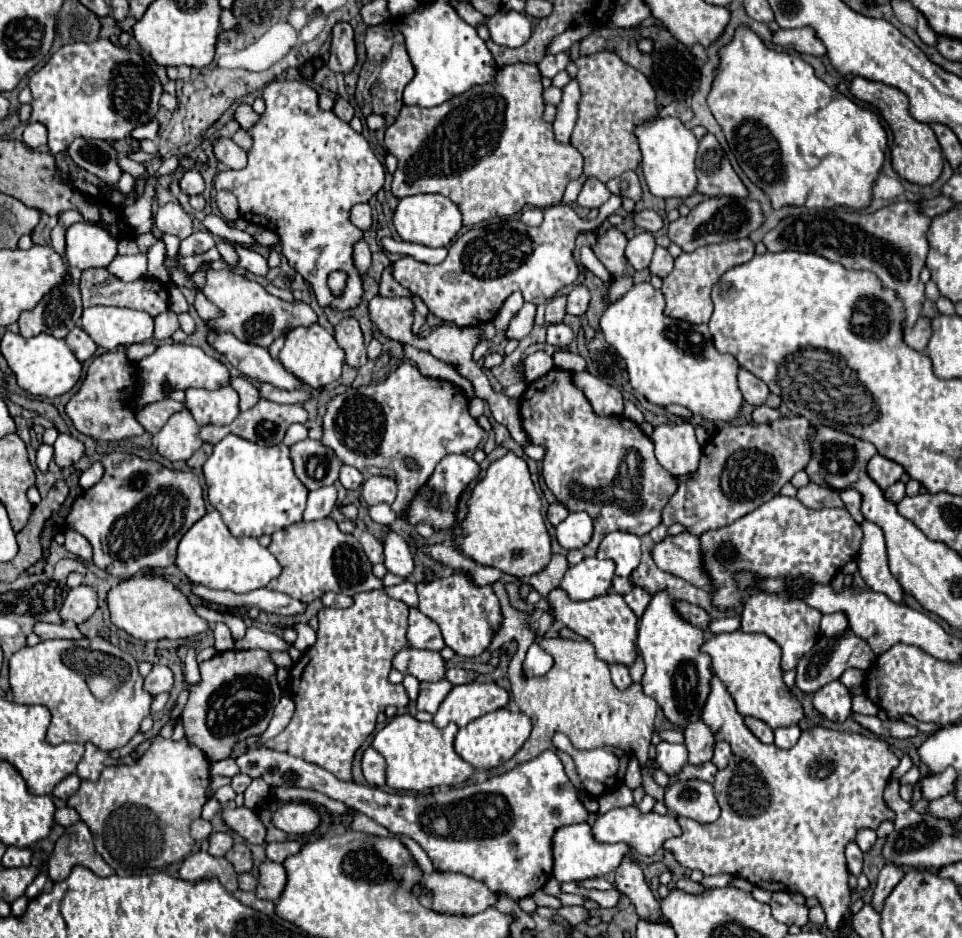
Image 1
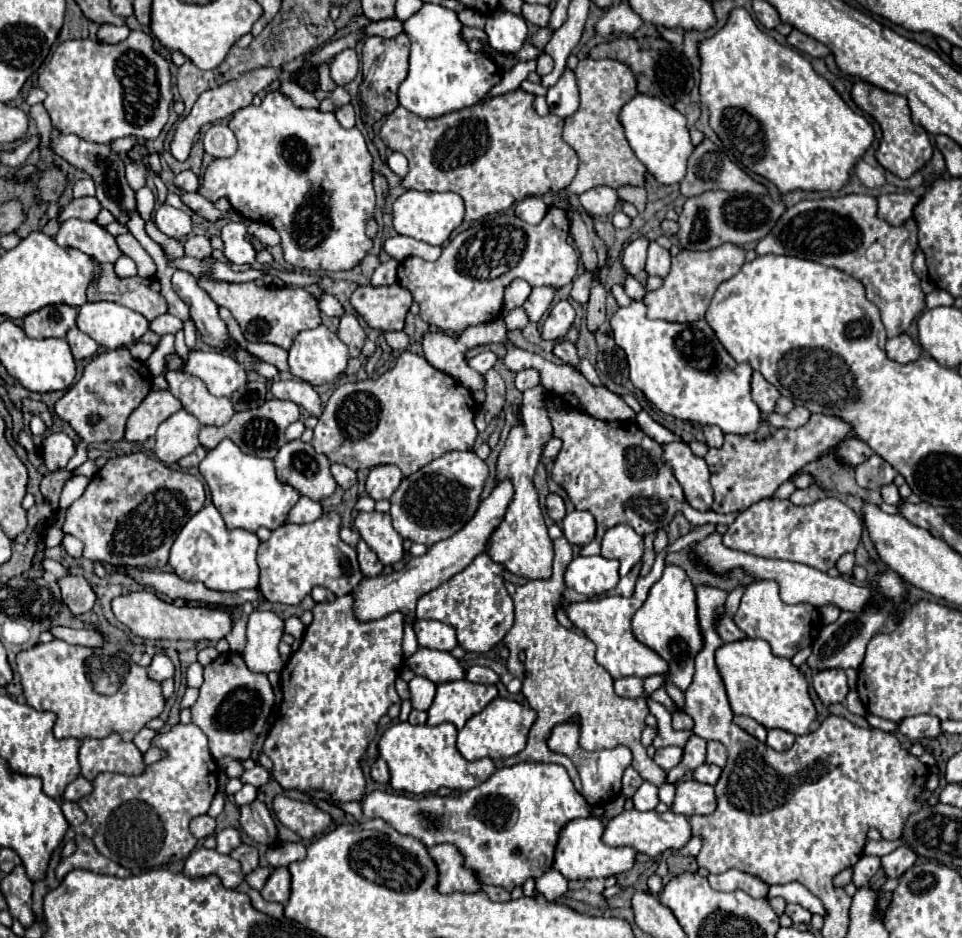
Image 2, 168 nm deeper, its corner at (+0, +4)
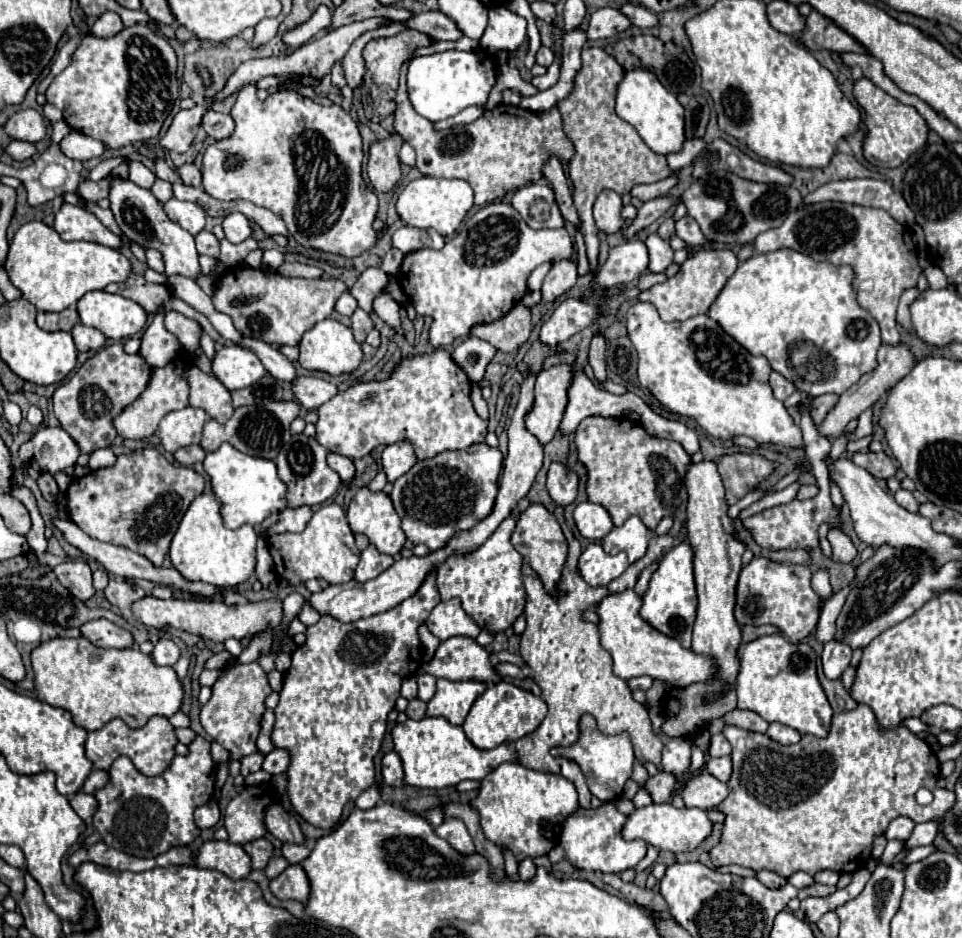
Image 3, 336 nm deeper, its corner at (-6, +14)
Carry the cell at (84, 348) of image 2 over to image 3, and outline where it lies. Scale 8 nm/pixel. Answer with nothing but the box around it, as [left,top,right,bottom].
[72,322,106,352]

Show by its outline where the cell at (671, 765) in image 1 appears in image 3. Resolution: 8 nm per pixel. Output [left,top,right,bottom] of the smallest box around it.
[662,738,692,776]

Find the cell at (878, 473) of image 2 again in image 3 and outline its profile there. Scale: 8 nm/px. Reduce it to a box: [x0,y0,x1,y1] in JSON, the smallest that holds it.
[852,452,896,478]

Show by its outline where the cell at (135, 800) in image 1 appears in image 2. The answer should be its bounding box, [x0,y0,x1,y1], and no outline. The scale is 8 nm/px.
[78,724,220,874]

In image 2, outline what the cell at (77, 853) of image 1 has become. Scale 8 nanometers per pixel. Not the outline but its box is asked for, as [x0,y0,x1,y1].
[56,836,130,880]

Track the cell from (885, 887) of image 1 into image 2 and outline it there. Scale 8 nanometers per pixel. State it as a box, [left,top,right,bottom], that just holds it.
[882,844,918,878]

